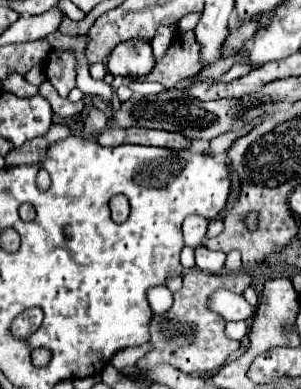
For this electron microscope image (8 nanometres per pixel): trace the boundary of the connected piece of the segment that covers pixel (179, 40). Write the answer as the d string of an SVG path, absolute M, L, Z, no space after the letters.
M173 25L173 41L163 55L163 59L155 61L155 67L151 73L131 79L131 81L155 81L163 87L173 87L177 81L195 77L205 61L201 59L201 45L195 37L195 31L183 31L179 25Z

